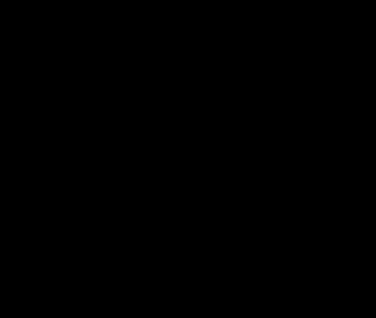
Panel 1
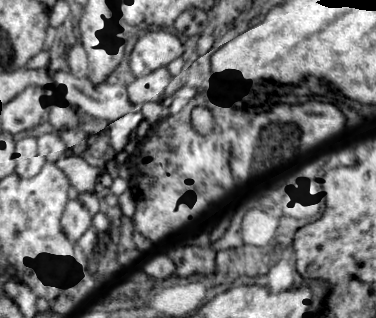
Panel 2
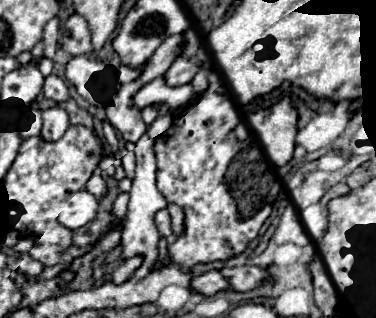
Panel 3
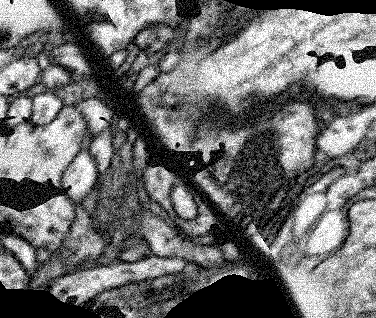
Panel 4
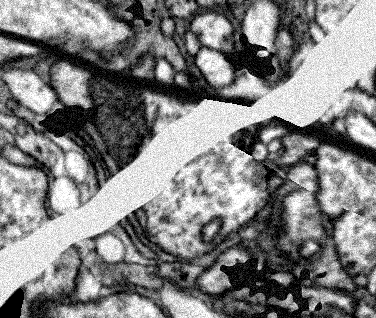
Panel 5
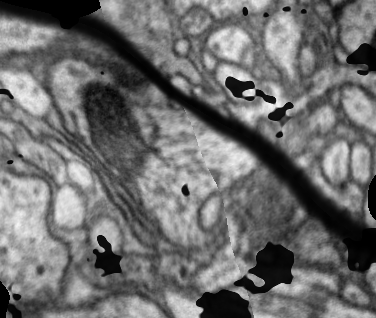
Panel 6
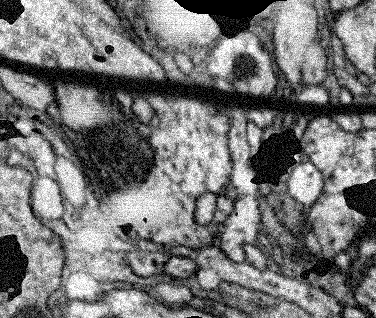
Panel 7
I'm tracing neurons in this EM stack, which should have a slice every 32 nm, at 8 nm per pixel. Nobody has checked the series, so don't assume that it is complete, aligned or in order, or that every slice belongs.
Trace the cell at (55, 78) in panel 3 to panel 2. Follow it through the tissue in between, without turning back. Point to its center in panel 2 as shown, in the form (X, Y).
(61, 117)

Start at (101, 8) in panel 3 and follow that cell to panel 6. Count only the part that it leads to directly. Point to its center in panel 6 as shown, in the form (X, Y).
(282, 36)

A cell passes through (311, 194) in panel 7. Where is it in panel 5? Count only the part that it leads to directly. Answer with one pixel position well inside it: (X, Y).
(302, 177)

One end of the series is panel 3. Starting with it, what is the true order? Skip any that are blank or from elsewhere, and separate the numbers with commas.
3, 7, 4, 2, 6, 5

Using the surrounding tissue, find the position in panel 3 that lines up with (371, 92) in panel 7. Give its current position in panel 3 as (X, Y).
(20, 66)

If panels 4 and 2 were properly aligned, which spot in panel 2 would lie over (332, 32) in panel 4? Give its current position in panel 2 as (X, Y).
(339, 27)

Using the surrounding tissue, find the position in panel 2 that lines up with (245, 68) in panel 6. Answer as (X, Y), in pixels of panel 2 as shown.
(143, 74)

